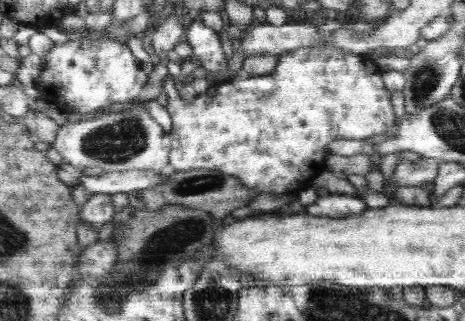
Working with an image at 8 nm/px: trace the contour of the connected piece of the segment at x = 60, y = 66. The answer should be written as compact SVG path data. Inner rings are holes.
M84 33L78 34L77 36L73 35L71 39L67 42L54 43L53 48L51 48L51 50L46 55L43 56L43 59L44 59L44 67L36 86L40 89L40 91L44 95L43 97L48 98L51 101L52 103L51 109L58 116L63 116L71 112L77 112L77 114L83 115L83 118L86 117L86 119L88 119L89 115L91 114L99 114L103 112L103 109L106 106L112 104L122 104L131 101L133 103L133 100L137 99L140 95L140 92L143 91L142 89L143 85L148 80L147 74L143 72L143 69L139 68L139 63L137 63L137 59L133 57L131 50L129 49L129 47L127 47L127 43L125 39L122 38L119 39L106 38L106 37L98 36L97 34L85 35Z

